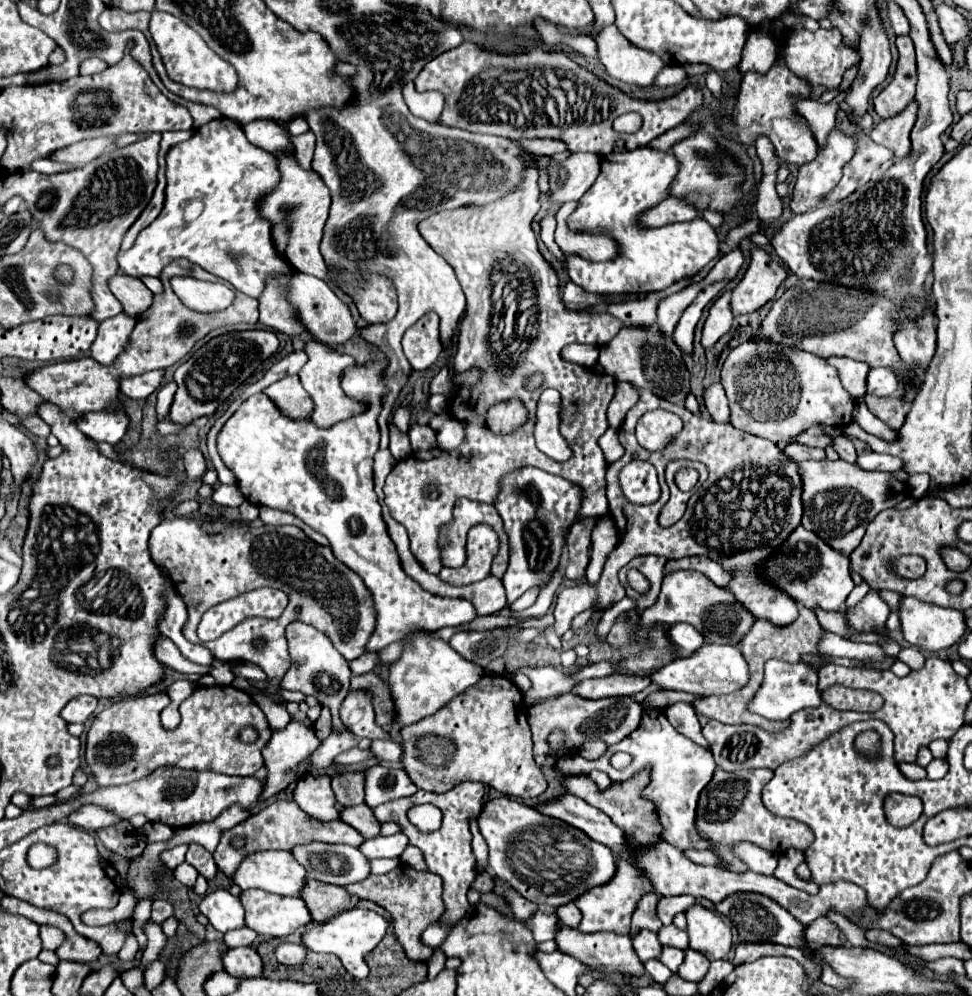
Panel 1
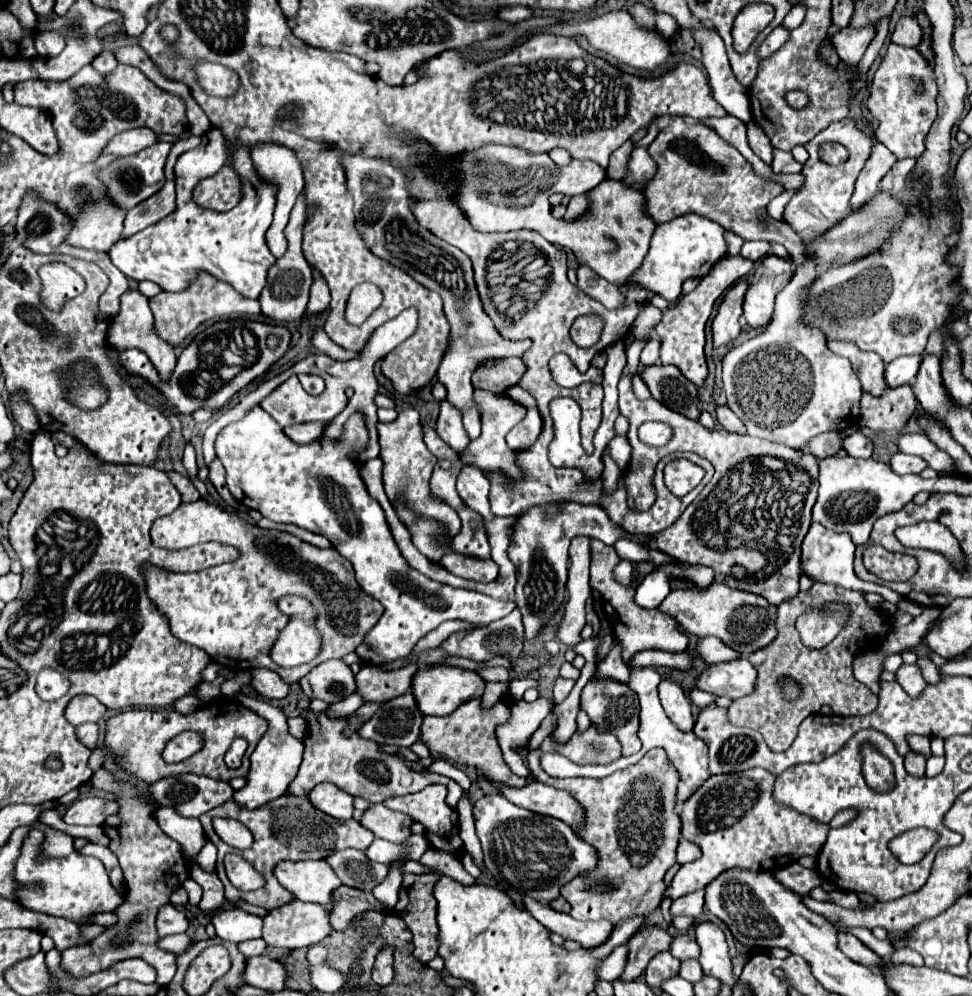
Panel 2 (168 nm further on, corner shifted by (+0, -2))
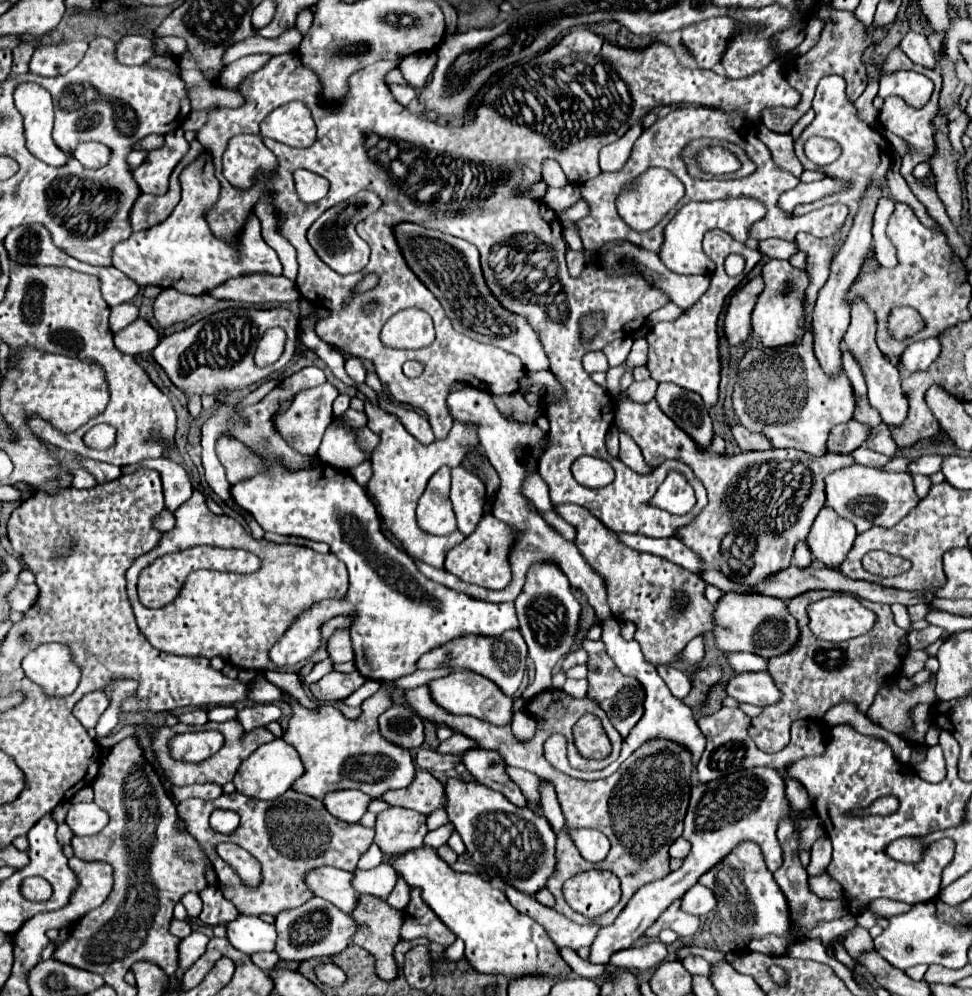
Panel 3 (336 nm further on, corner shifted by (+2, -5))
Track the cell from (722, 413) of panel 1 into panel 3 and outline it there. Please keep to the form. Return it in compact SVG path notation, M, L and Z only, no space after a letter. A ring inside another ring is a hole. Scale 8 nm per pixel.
M734 426L732 428L732 436L734 436L734 440L738 442L738 446L742 450L772 450L774 448L764 434L748 432L742 426Z

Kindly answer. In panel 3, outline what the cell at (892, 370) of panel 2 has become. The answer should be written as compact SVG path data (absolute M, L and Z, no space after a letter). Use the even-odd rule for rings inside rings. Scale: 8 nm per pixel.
M928 338L928 340L920 340L910 344L900 358L900 366L902 366L902 376L918 372L918 370L926 370L938 356L940 356L940 338Z

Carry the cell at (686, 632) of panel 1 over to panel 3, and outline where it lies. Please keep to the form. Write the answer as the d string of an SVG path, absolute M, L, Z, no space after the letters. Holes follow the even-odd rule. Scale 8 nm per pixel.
M728 652L726 654L728 664L736 672L766 672L768 660L756 656L756 654L744 654L744 652Z

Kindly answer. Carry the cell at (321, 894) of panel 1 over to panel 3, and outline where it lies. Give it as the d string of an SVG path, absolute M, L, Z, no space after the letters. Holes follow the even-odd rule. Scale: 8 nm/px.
M360 896L358 900L358 906L356 910L352 912L352 916L356 918L358 922L358 932L356 936L352 938L354 944L362 946L364 950L372 952L376 956L376 974L384 980L392 980L396 976L396 962L392 958L392 950L396 946L396 942L400 940L398 932L400 932L400 926L402 926L402 912L394 910L386 900L382 898L376 898L376 896Z

